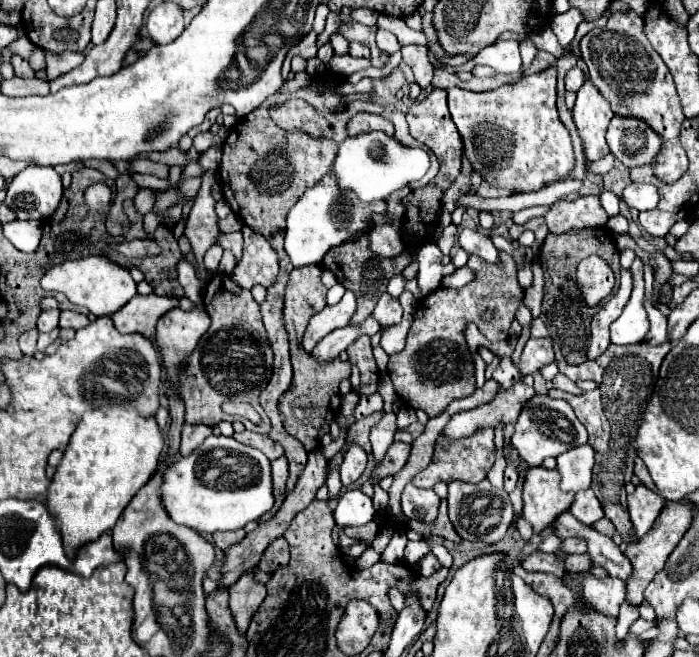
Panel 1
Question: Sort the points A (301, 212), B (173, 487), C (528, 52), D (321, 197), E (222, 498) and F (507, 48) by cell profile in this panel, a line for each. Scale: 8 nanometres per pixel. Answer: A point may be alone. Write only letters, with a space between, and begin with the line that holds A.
A D
B E
C
F

